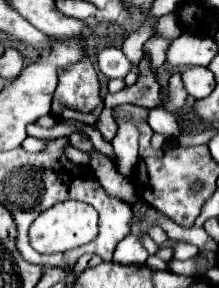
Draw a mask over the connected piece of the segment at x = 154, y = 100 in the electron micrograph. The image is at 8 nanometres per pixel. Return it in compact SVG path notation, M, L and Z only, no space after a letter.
M147 56L141 58L137 72L139 72L139 78L133 86L127 86L121 92L105 96L105 112L107 114L111 112L111 108L115 108L119 104L135 104L141 108L157 108L157 106L165 104L161 84L157 82L157 74L153 72L151 60L147 60Z

